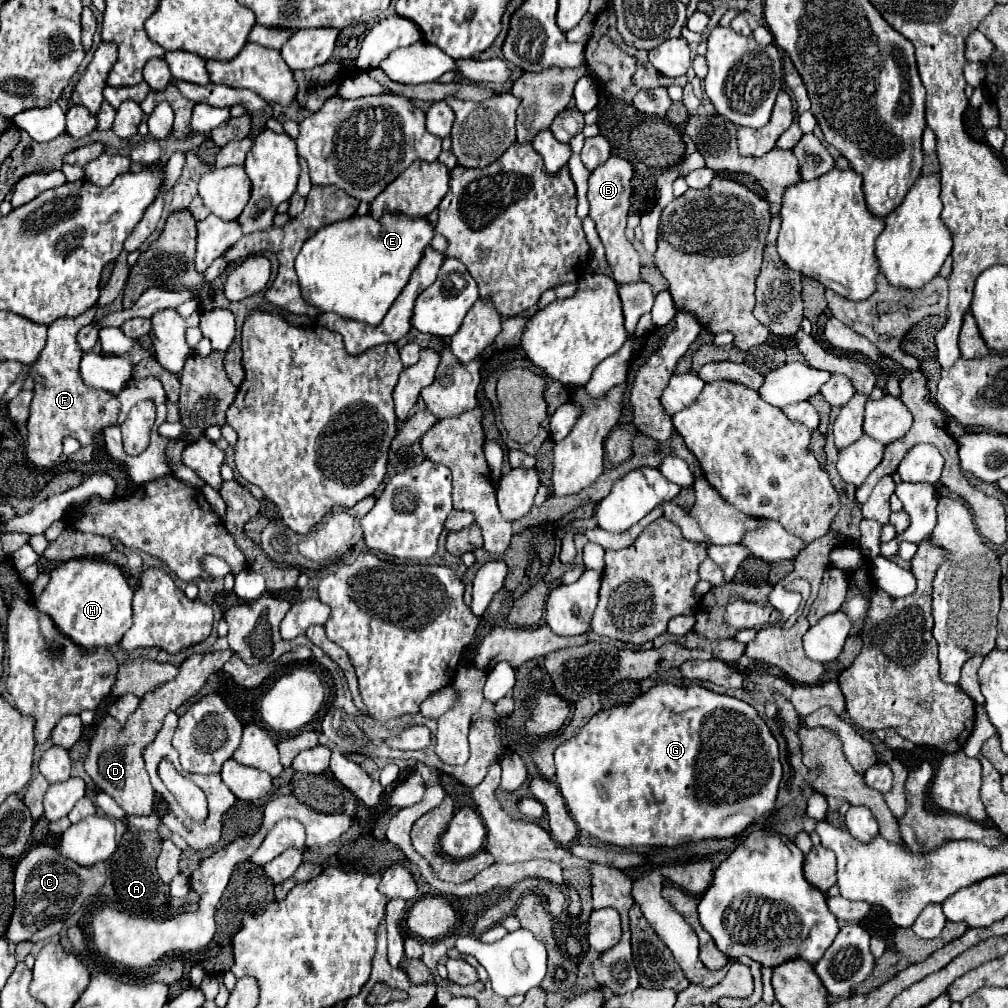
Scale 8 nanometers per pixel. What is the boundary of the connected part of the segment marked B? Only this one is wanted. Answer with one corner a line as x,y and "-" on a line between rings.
610,156
602,166
598,166
588,178
588,204
590,204
590,218
596,224
600,240
606,248
606,260
614,270
614,280
618,284
630,284
640,280
640,256
634,246
626,240
626,216
630,210
630,196
632,196
632,164
624,158

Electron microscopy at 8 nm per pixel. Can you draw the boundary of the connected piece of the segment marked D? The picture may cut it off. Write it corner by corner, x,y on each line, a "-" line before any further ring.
232,650
212,652
212,654
194,654
194,656
186,658
174,680
152,688
150,692
146,692
140,698
138,710
134,712
134,716
130,716
126,720
124,726
120,722
110,722
110,716
106,716
100,722
100,726
98,726
98,730
96,730
92,742
90,742
90,752
84,760
84,770
94,780
96,788
110,794
126,814
134,814
134,816
152,814
154,788
152,788
148,774
144,770
142,752
160,732
164,716
168,712
174,712
186,700
190,700
206,684
208,676
218,672
230,656
232,656

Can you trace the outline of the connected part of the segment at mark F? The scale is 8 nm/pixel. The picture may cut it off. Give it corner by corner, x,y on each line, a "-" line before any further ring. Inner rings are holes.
90,308
88,312
84,312
82,316
76,318
58,318
56,322
52,322
48,326
48,344
46,348
40,352
34,368
32,368
32,376
36,380
34,384
34,398
30,404
30,418
28,418
28,460
40,468
50,468
62,454
62,440
66,436
76,438
82,446
92,444
94,436
100,434
104,428
116,424
118,412
120,412
120,402
116,400
116,396
112,396
110,392
100,392
98,388
86,388
86,384
80,380
80,360
82,360
82,350
76,342
76,334
82,326
90,324
94,320
94,308

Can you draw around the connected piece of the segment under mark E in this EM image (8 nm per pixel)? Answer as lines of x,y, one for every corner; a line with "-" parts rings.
370,214
352,216
348,220
324,226
304,242
296,258
296,274
300,280
302,296
322,312
336,312
348,320
358,320
376,326
380,324
384,312
388,312
396,296
402,292
404,284
408,284
410,274
418,266
424,248
430,244
432,236
434,228
428,224
426,218
408,218
396,214
386,214
380,220
374,220

